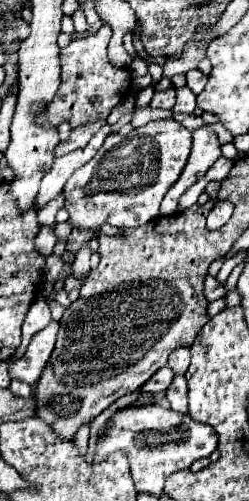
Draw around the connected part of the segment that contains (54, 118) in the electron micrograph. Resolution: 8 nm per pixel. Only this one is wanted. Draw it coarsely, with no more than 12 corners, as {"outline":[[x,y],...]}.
{"outline":[[112,29],[60,49],[60,87],[38,113],[56,129],[108,113],[132,85],[110,65]]}

